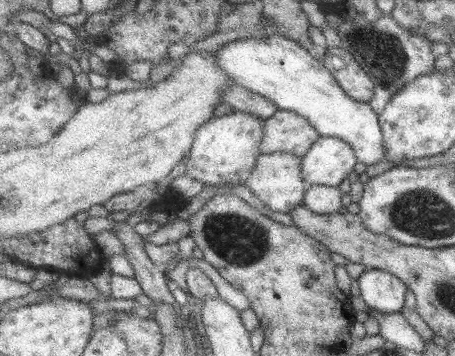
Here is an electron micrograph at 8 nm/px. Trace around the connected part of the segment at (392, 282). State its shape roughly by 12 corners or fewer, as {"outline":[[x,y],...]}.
{"outline":[[364,268],[359,296],[374,312],[400,312],[406,285]]}

